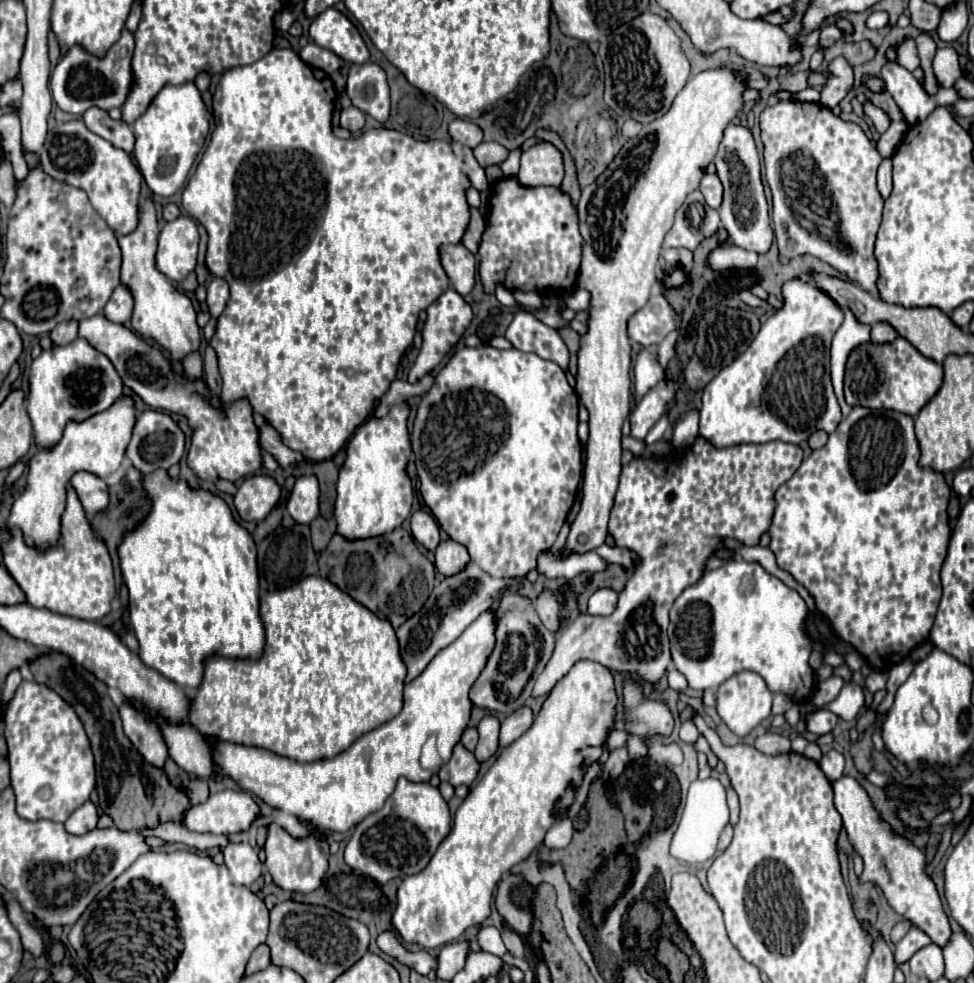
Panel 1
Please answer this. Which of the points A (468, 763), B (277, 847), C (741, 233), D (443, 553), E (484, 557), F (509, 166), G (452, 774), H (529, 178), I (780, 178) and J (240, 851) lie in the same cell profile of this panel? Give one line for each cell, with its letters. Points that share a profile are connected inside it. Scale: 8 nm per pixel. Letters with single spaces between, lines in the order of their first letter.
A G
B
C
D
E
F
H
I
J

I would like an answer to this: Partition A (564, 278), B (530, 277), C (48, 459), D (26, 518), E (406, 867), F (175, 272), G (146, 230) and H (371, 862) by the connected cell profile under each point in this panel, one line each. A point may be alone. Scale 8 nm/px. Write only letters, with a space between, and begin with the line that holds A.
A B
C D
E H
F
G

